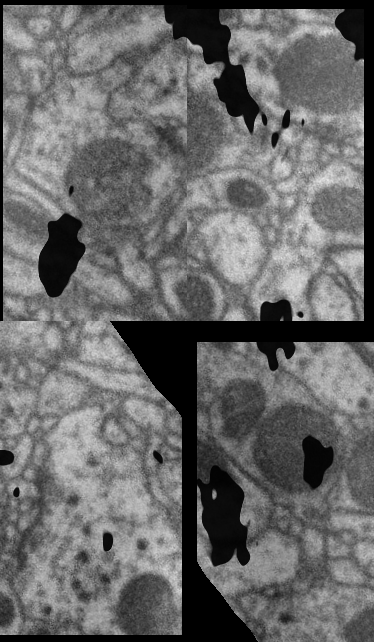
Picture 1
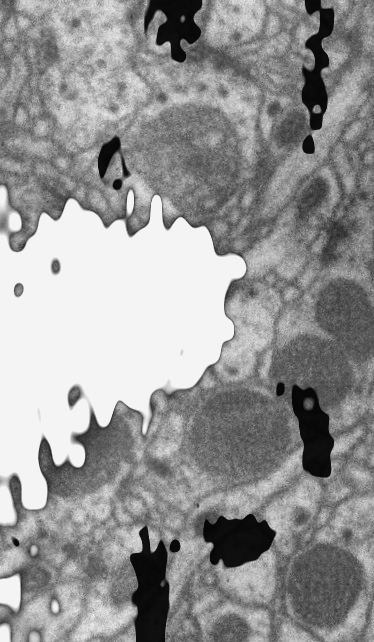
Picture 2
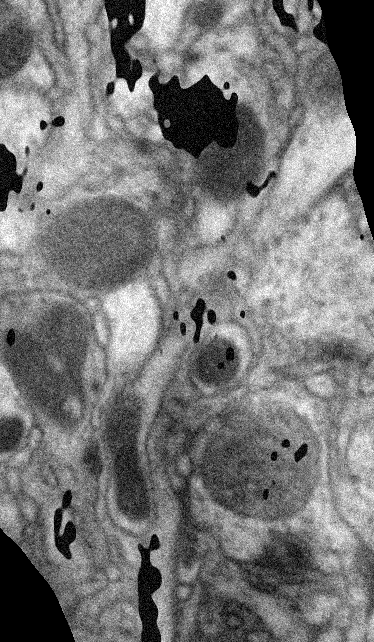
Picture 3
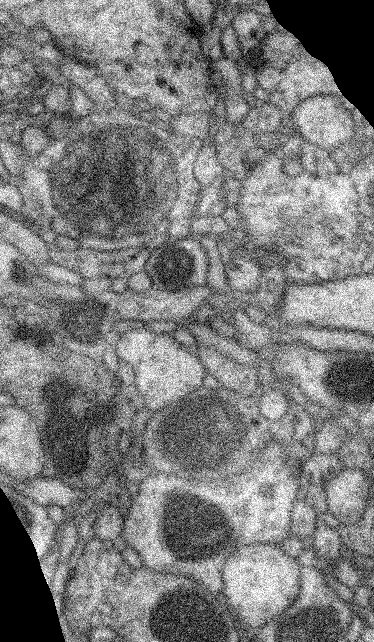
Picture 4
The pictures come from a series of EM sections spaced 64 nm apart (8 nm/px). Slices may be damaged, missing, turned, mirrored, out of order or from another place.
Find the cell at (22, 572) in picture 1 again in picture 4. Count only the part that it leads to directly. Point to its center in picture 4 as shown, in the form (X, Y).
(308, 219)

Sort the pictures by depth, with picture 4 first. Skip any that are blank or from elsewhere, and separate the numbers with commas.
4, 3, 2, 1

